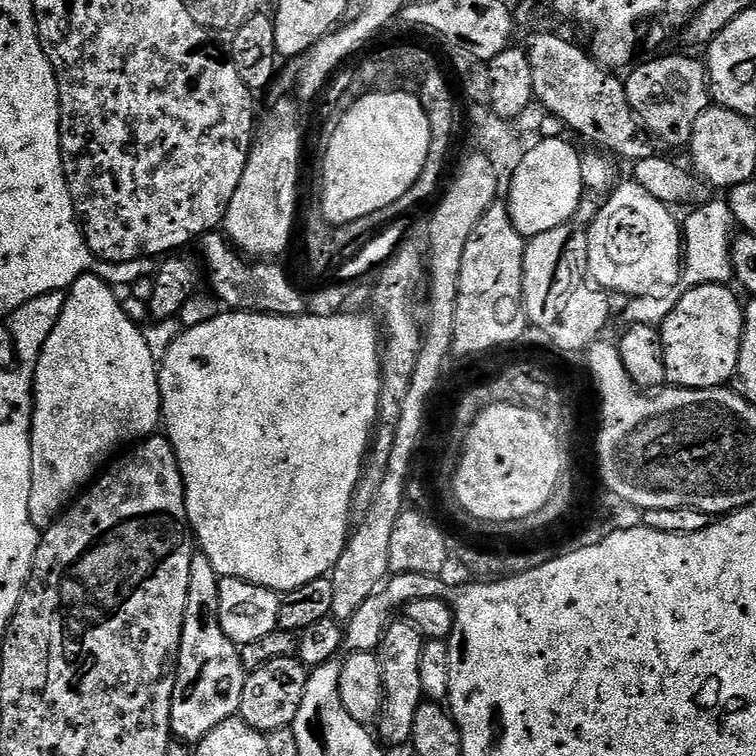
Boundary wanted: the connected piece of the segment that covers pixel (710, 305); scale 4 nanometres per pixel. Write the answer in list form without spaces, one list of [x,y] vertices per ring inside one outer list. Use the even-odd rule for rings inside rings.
[[[699,284],[681,291],[680,301],[667,309],[659,330],[669,385],[722,388],[735,377],[744,333],[744,304],[730,289],[728,284]]]

